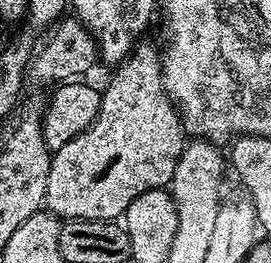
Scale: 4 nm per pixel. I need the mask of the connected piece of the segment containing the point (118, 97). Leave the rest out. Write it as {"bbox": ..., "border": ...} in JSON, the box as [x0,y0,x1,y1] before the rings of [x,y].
{"bbox":[44,41,187,221],"border":[[[148,41],[133,48],[128,59],[124,59],[101,91],[101,104],[95,121],[75,141],[67,141],[63,149],[52,152],[47,173],[47,193],[44,206],[62,221],[71,219],[107,219],[117,221],[139,197],[139,193],[168,188],[173,181],[175,165],[185,152],[187,136],[181,117],[173,100],[165,91],[161,72],[162,52]]]}

